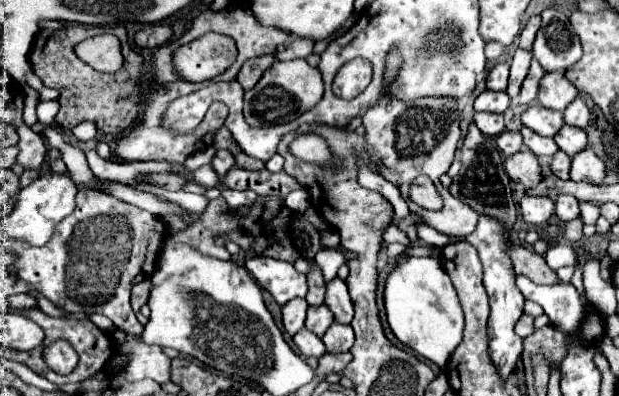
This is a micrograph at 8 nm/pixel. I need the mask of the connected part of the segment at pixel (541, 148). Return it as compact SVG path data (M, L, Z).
M523 127L523 129L521 129L521 135L523 135L525 145L527 145L535 155L553 155L553 153L559 151L559 147L557 147L557 143L553 141L553 137L537 135L537 133L531 131L529 127Z

